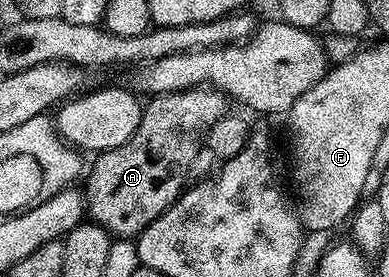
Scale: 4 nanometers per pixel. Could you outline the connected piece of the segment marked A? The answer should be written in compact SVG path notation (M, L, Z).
M192 87L186 91L172 91L154 95L141 108L139 129L131 133L123 145L107 149L96 156L93 168L89 171L89 180L83 186L87 215L94 223L109 231L110 236L119 239L136 240L138 235L168 209L187 186L185 178L197 159L197 142L202 142L202 133L208 132L215 121L219 121L230 110L231 100L216 87Z

